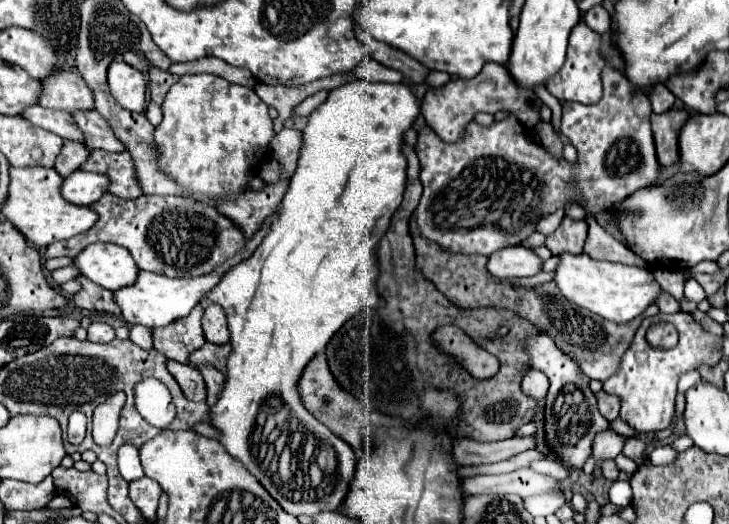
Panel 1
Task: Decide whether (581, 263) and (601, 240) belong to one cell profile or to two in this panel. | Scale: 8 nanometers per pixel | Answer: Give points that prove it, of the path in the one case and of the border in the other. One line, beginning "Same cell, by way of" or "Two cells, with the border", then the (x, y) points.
Two cells, with the border (583, 251), (599, 260), (607, 259), (646, 269), (652, 268)

